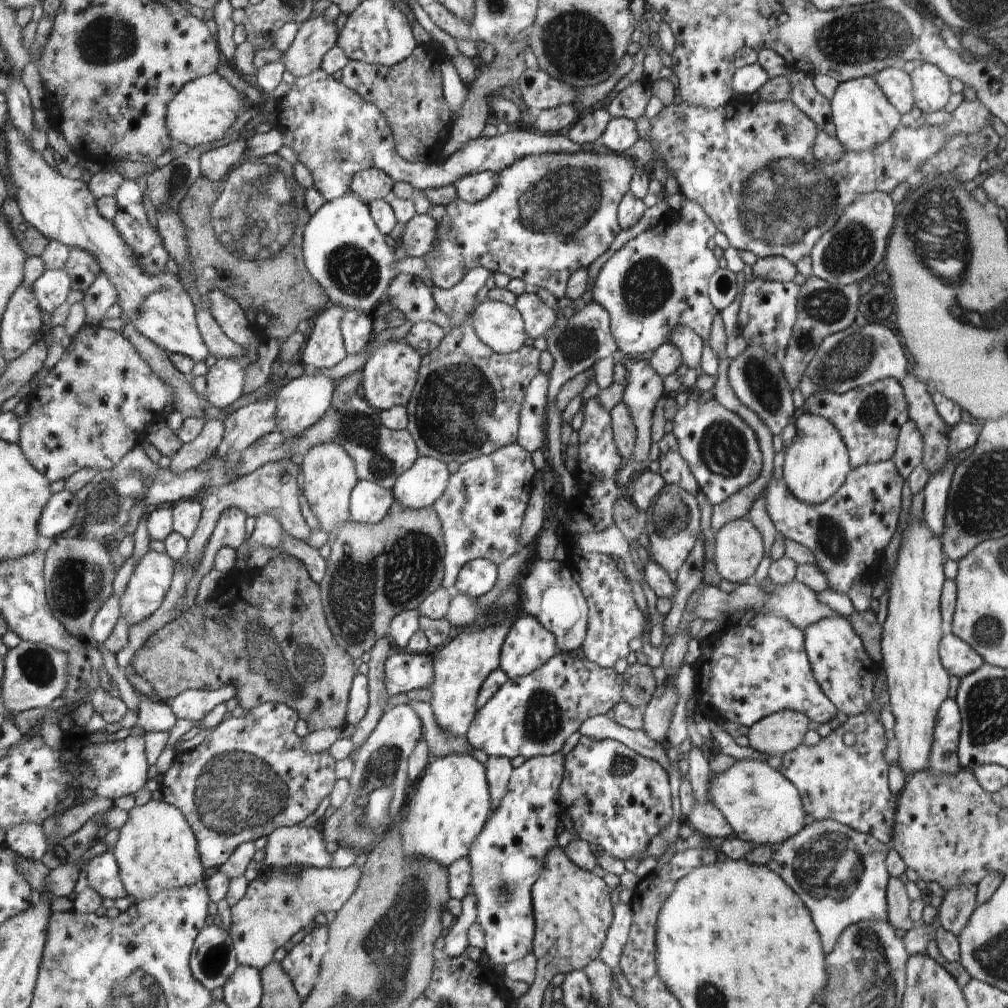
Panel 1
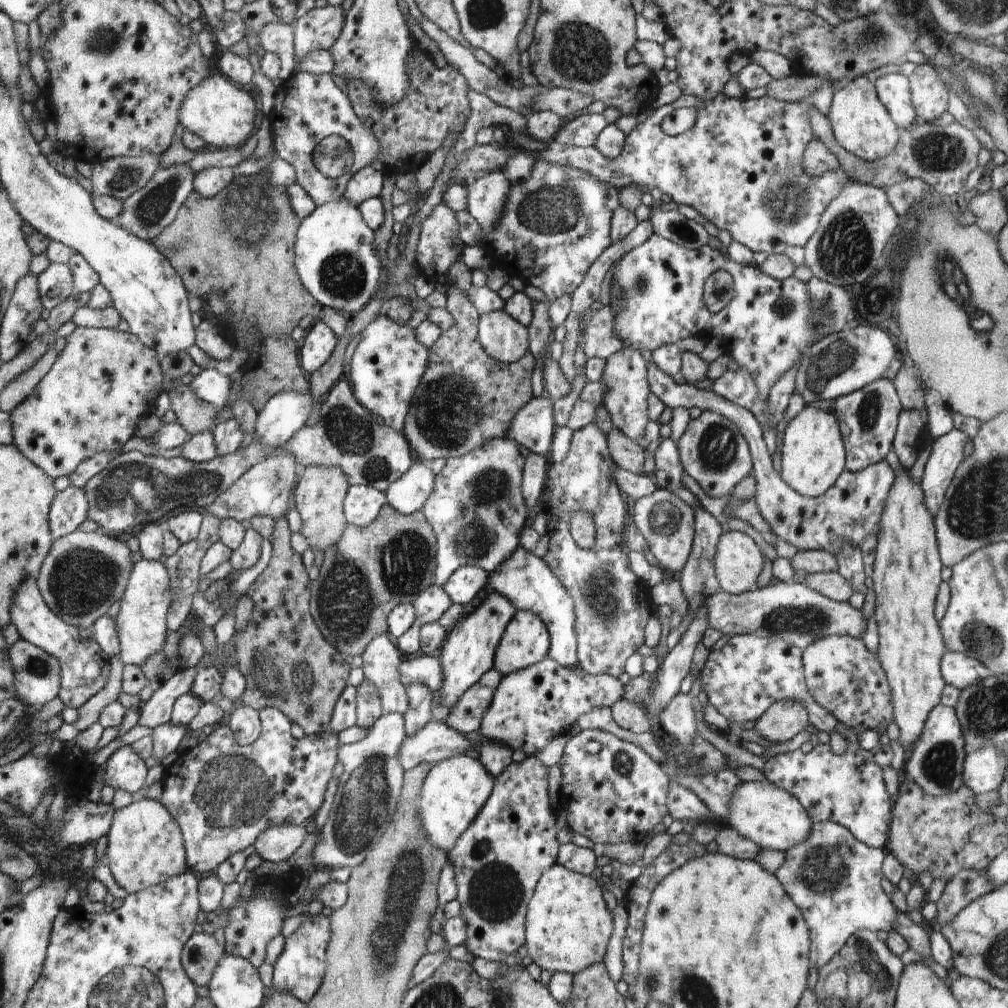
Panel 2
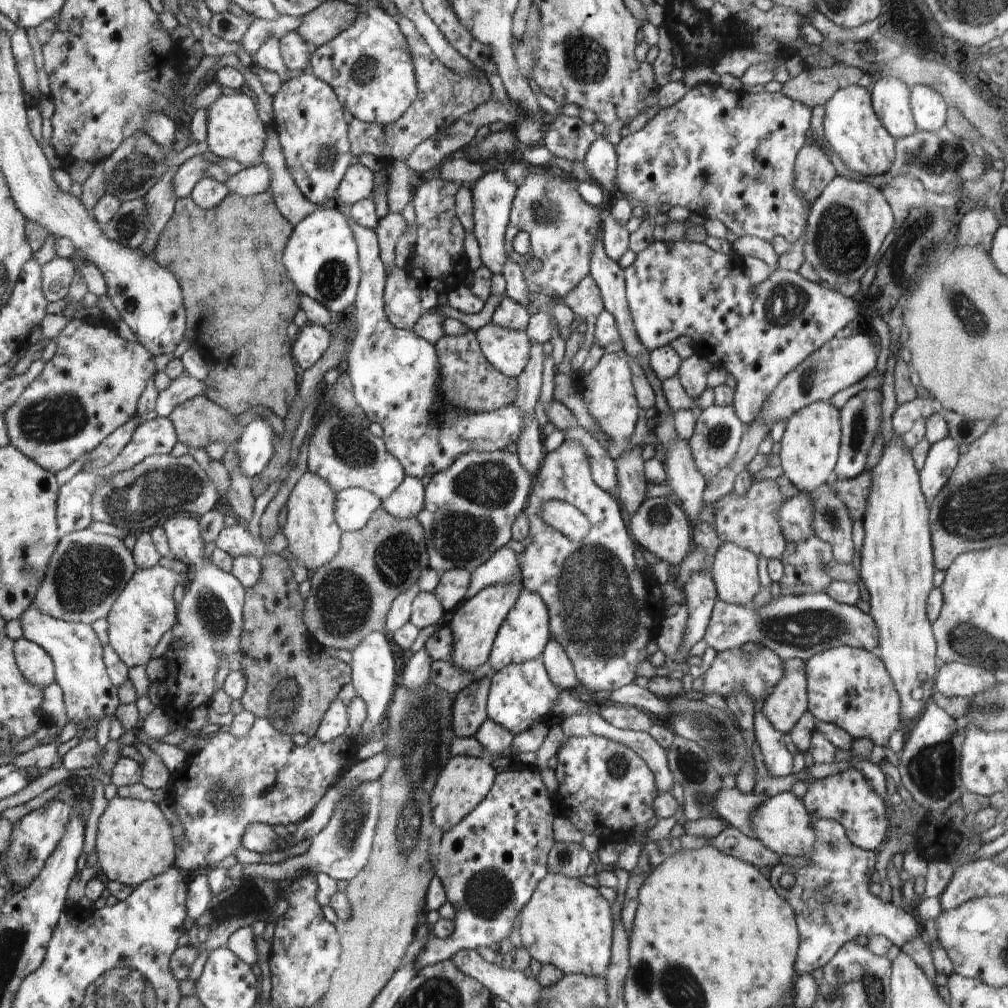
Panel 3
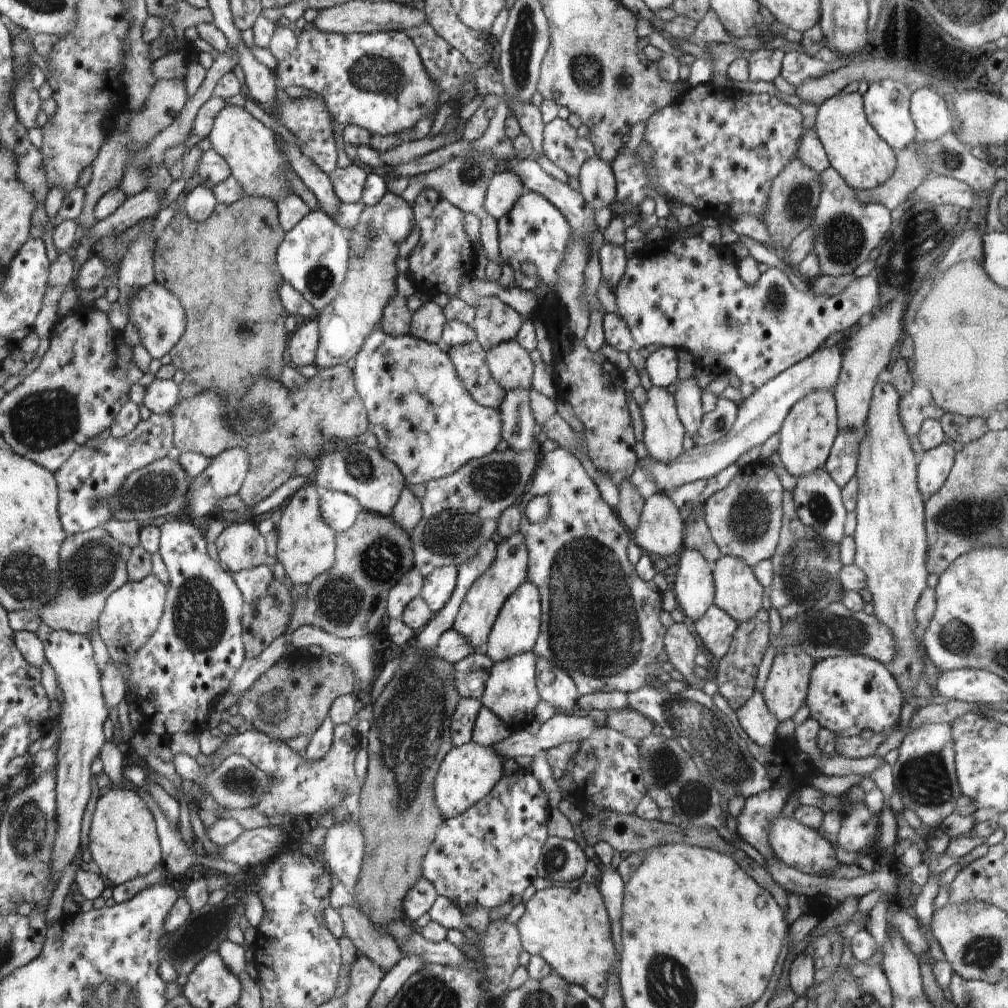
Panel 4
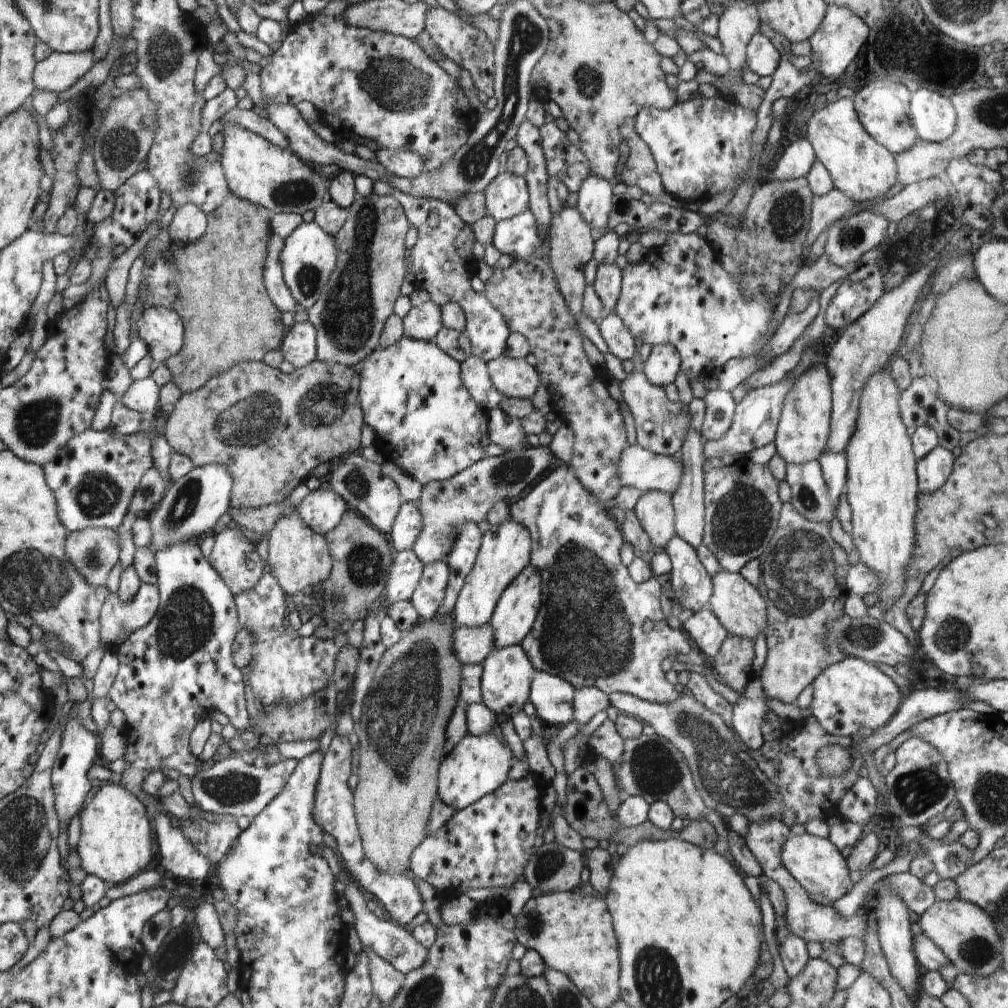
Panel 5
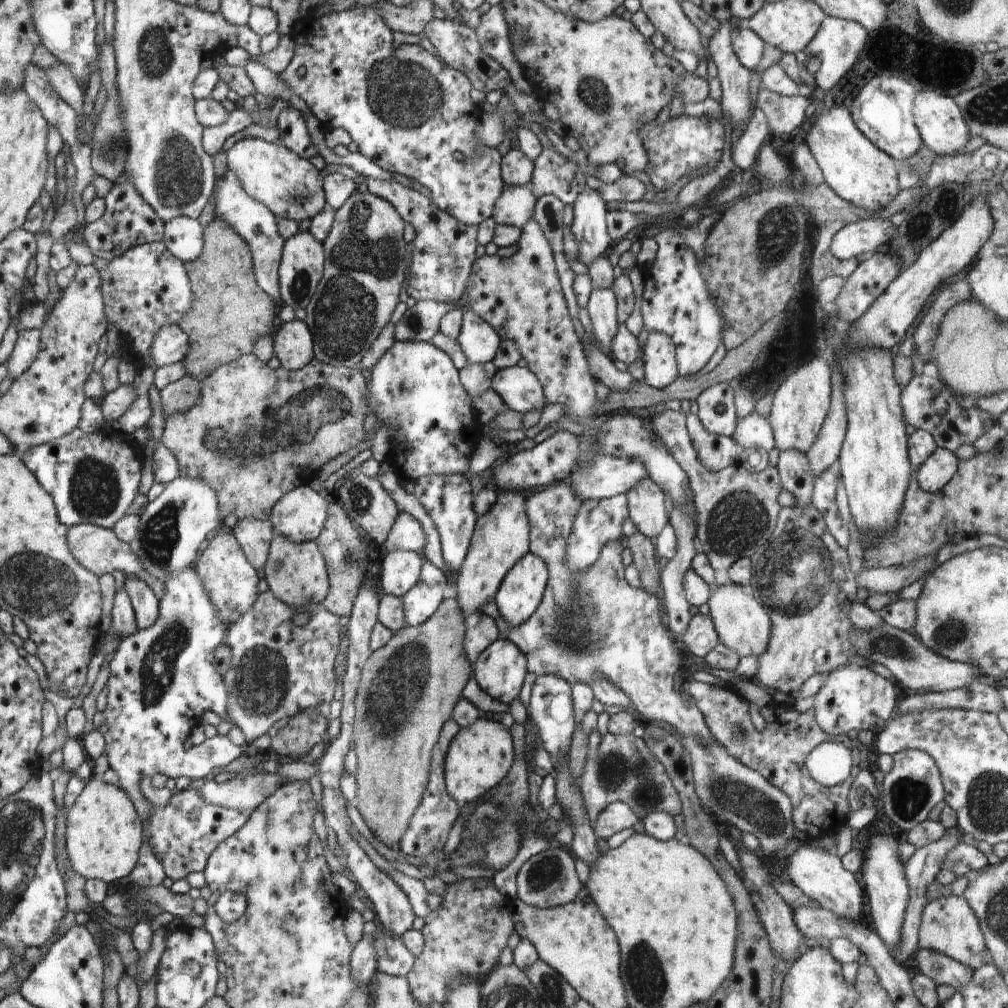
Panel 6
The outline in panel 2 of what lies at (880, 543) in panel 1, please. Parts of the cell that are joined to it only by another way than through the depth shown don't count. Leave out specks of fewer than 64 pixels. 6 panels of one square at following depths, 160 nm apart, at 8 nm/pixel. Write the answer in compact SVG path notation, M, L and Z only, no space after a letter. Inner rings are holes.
M638 349L644 359L648 371L649 385L652 392L670 408L698 407L702 411L712 411L727 419L733 420L745 435L749 450L753 457L755 476L755 501L762 518L770 525L770 530L778 539L785 540L800 551L826 551L837 555L841 544L846 541L860 546L867 534L877 536L880 530L880 517L885 500L895 479L895 472L886 459L867 466L864 470L852 472L842 471L835 483L817 497L806 497L795 491L772 467L772 459L764 439L764 428L757 421L753 411L742 408L729 400L718 396L715 392L698 389L694 385L676 384L674 379L664 374L653 361L652 352Z

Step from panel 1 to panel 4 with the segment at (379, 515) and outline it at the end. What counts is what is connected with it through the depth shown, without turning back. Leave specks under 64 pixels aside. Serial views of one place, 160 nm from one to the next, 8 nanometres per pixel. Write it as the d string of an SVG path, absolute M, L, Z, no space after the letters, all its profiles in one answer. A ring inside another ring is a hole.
M323 489L320 492L320 509L325 523L337 534L352 528L362 506L349 494Z

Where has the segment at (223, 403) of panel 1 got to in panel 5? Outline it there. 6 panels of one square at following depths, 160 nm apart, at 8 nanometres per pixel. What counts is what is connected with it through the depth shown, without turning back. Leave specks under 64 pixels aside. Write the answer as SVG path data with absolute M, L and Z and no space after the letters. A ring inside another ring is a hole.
M152 377L134 381L120 398L122 406L150 416L159 406L159 388Z

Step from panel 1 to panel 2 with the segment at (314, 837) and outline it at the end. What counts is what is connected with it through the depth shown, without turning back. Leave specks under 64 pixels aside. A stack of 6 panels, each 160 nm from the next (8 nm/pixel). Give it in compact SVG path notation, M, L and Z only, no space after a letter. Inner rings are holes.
M272 825L253 842L255 851L264 860L282 862L302 844L307 832L304 827Z

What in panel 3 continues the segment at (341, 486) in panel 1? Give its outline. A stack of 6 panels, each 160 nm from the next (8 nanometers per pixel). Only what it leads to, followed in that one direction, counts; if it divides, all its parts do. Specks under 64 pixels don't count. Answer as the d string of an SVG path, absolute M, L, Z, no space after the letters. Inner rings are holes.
M308 469L291 490L286 512L286 524L280 532L287 540L287 548L300 563L302 575L316 572L328 564L341 550L343 531L336 519L336 498L329 483Z

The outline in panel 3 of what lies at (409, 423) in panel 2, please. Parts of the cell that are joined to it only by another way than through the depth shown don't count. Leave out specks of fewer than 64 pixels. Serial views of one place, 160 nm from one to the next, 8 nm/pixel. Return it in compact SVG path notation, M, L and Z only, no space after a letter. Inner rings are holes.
M466 330L462 335L442 335L442 338L435 344L441 364L440 394L447 400L449 407L454 407L458 412L468 411L495 411L503 406L512 405L517 398L517 378L507 377L491 364L481 350L480 342L474 330Z

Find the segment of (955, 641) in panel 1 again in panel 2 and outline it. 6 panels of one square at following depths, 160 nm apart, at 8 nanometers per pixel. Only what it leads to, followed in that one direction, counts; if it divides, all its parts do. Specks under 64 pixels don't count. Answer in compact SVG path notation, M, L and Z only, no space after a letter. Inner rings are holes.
M947 649L941 658L941 673L945 684L951 684L960 690L982 682L992 674L979 660Z

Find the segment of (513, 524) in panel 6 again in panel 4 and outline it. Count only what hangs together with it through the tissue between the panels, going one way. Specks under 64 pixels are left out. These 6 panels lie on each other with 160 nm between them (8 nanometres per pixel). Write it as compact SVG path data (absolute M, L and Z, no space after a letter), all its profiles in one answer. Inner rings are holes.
M519 530L514 531L514 534L503 538L496 545L497 552L492 566L468 589L458 611L456 624L453 625L453 629L466 637L477 652L483 651L485 642L489 640L504 601L528 578L529 551L525 536Z

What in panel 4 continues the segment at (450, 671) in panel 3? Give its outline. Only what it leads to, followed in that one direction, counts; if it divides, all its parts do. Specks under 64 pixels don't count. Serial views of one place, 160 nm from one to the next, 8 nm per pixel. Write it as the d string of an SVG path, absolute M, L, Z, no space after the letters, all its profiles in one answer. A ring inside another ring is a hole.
M483 651L474 652L464 660L457 662L453 675L457 690L463 697L481 698L486 679L494 663Z

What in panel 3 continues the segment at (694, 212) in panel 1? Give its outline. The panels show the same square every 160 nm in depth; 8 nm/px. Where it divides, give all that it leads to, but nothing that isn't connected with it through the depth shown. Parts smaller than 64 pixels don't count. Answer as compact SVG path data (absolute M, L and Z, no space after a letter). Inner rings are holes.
M687 240L683 241L652 241L648 248L637 253L636 258L630 266L624 270L625 274L625 295L627 298L628 308L630 309L633 325L637 332L639 341L645 346L648 352L657 349L658 347L668 345L672 340L679 336L688 336L692 338L696 344L700 342L700 356L705 359L711 358L714 364L722 366L728 374L732 374L732 378L736 380L736 387L734 388L732 407L736 410L741 421L748 426L757 419L756 416L760 413L761 406L765 404L769 398L769 394L784 380L786 376L810 353L816 352L822 345L828 343L836 336L838 330L842 330L847 324L854 323L856 320L856 306L857 303L852 297L846 297L836 290L832 290L821 282L813 283L805 279L800 273L794 271L787 271L784 269L772 269L770 276L764 282L760 282L755 287L748 280L748 277L743 273L742 259L733 254L724 254L721 252L714 252L705 242L695 243Z

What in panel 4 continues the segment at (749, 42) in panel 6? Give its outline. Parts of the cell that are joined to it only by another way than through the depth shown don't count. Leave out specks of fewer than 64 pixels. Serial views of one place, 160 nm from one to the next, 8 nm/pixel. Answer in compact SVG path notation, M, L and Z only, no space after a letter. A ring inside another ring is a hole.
M767 46L752 51L748 60L748 79L774 82L781 75L781 60L784 50L780 47Z

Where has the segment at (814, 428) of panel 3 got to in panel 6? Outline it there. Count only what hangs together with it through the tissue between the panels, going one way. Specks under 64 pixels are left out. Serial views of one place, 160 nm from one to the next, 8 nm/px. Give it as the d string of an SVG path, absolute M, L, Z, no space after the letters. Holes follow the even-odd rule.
M814 358L790 373L774 393L769 421L780 451L799 450L805 453L816 442L830 406L830 367L824 359Z

